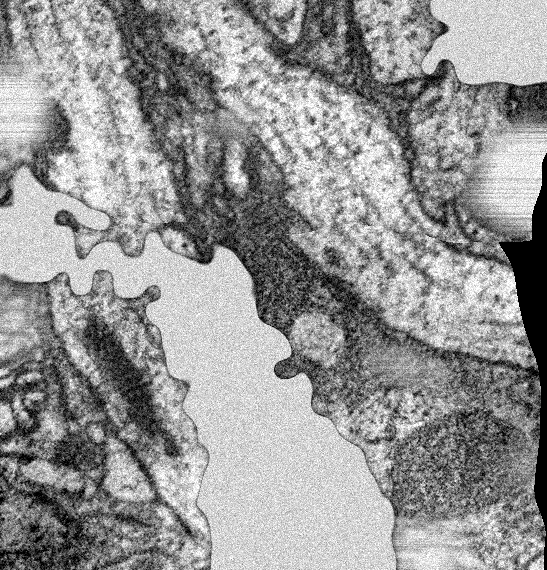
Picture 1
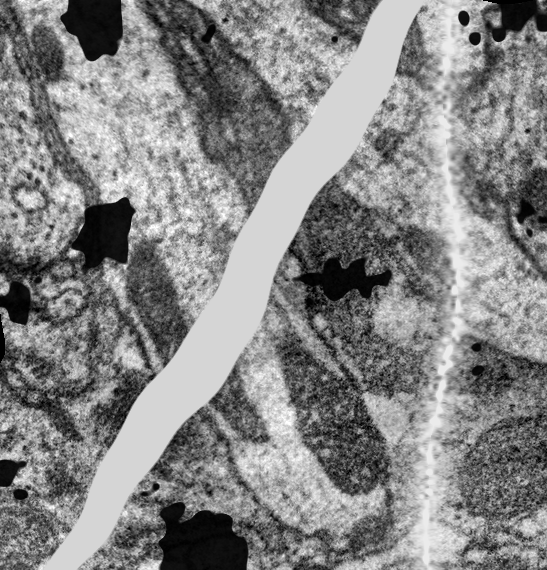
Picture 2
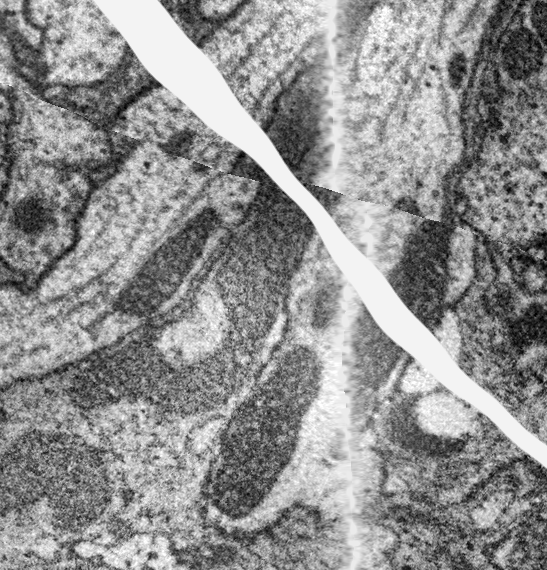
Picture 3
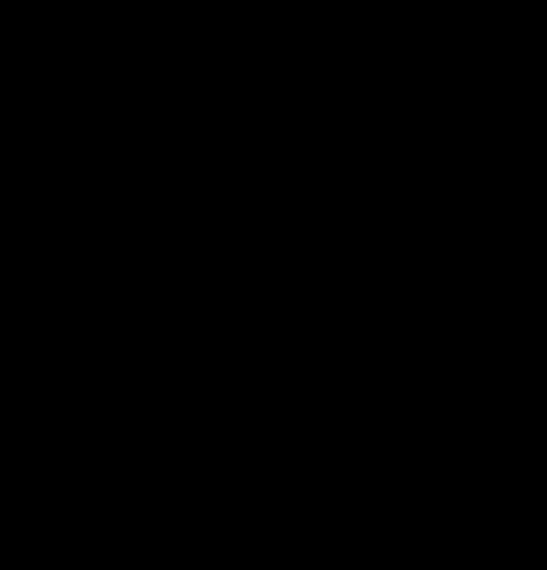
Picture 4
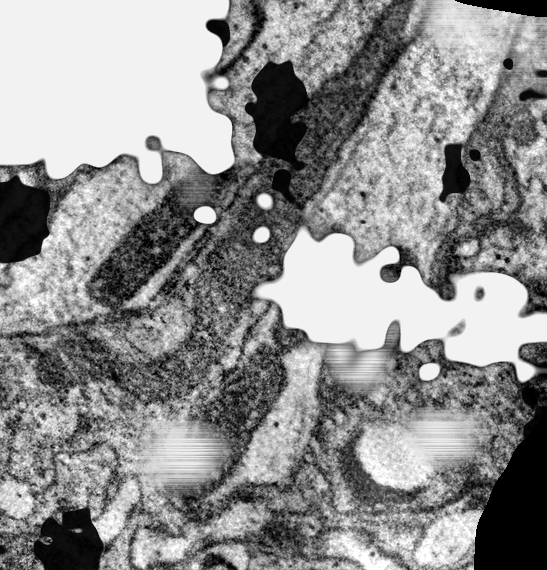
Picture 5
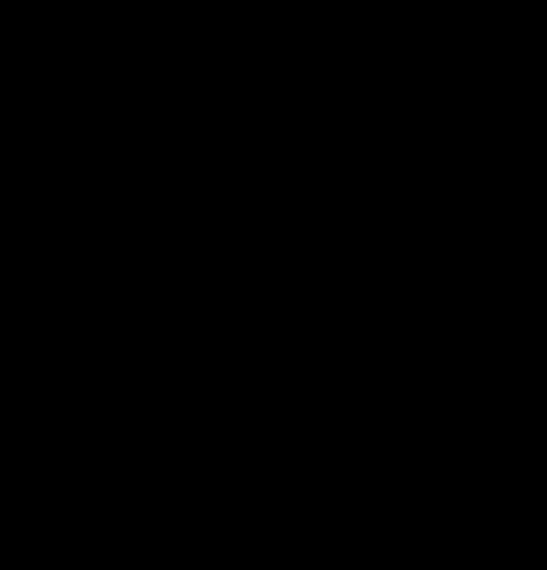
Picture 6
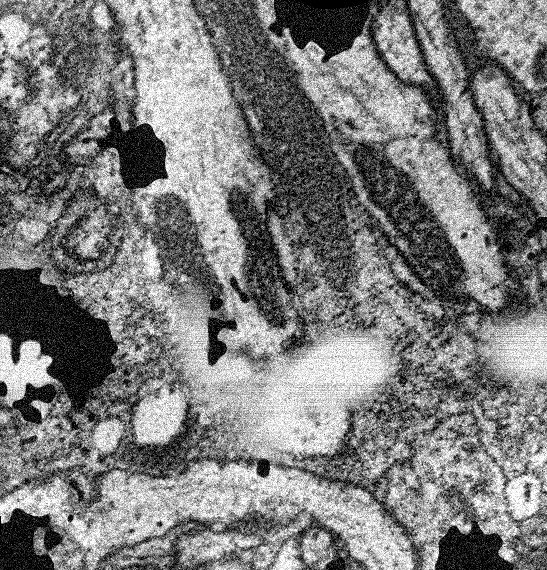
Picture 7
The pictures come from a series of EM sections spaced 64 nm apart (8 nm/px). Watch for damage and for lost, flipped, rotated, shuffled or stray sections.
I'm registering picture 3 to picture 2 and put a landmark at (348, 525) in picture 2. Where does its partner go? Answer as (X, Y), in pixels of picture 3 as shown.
(242, 547)

